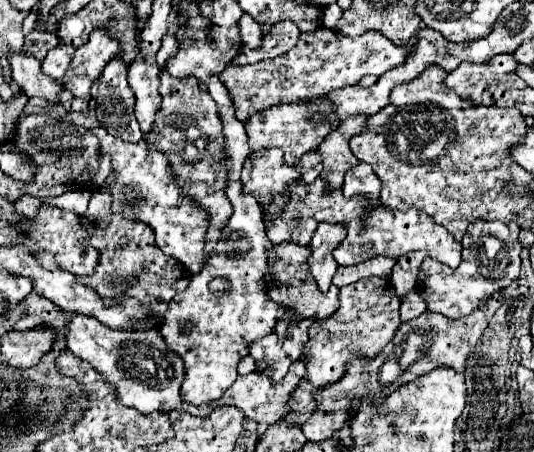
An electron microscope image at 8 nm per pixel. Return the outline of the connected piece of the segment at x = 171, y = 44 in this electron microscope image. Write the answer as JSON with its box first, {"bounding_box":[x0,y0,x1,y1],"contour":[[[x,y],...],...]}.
{"bounding_box":[157,36,179,68],"contour":[[[165,36],[163,38],[163,44],[161,44],[159,52],[157,52],[157,64],[161,68],[165,68],[165,62],[169,58],[173,58],[173,54],[177,54],[177,50],[179,50],[179,42],[173,36]]]}

